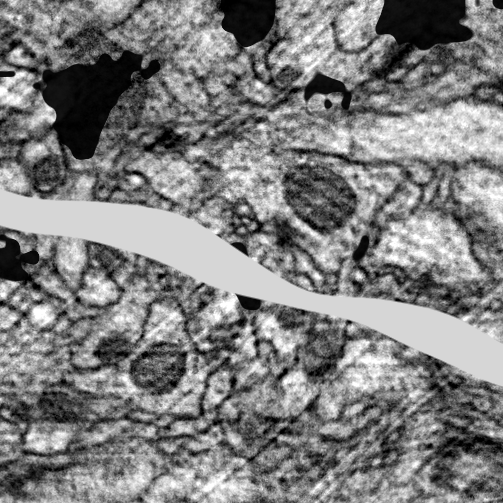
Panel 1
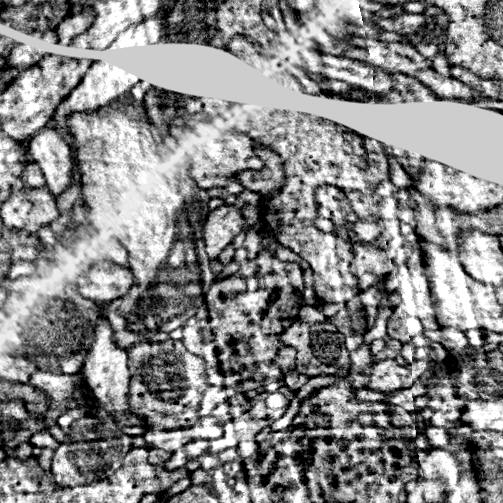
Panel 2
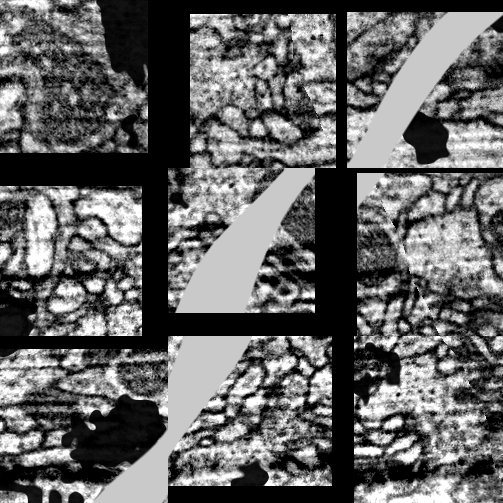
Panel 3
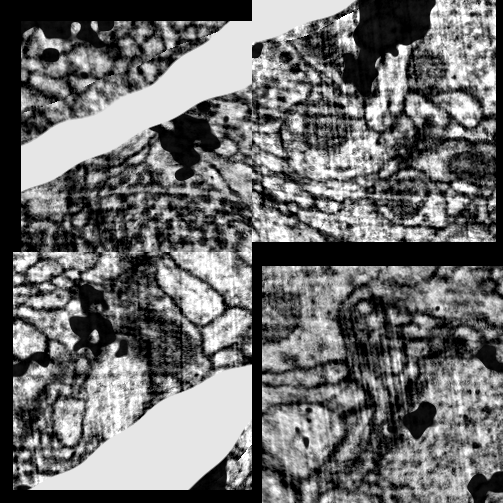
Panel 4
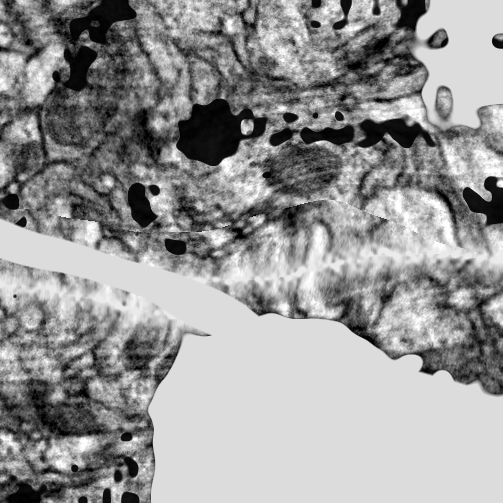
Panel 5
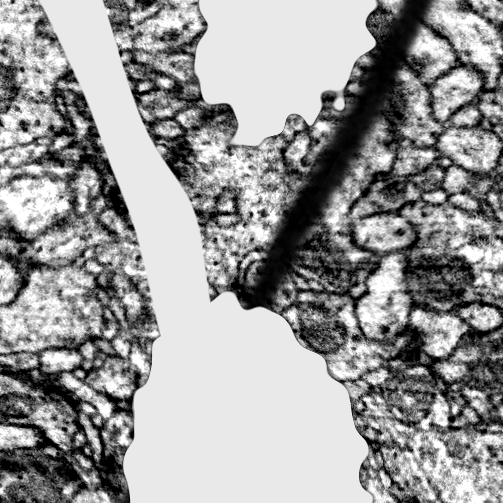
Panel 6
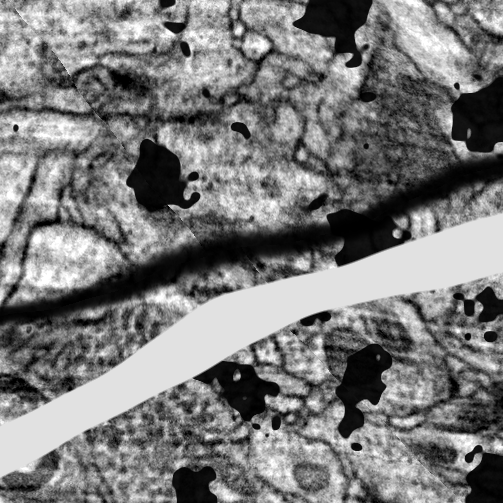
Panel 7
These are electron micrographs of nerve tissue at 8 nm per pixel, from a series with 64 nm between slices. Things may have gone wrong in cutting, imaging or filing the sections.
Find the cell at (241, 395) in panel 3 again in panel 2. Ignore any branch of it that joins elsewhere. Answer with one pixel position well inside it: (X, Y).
(213, 396)

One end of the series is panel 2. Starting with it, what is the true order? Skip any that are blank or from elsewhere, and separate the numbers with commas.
2, 6, 4, 7, 5, 1, 3

